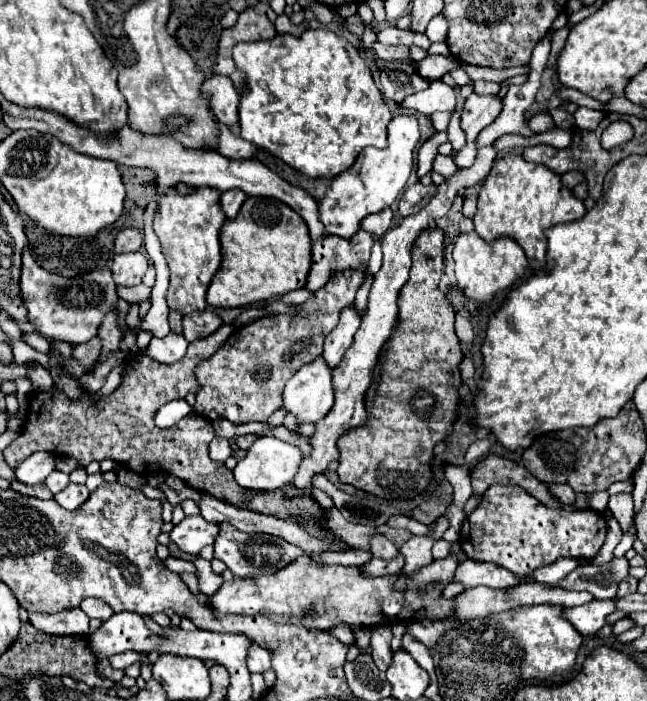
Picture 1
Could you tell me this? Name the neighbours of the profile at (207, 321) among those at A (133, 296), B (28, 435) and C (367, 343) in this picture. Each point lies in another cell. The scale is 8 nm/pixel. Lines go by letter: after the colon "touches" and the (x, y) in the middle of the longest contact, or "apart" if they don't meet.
A: apart
B: touches (206, 336)
C: apart

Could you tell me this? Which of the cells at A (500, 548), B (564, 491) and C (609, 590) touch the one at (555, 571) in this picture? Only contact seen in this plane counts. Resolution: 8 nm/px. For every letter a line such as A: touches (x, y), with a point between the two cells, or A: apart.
A: touches (551, 563)
B: apart
C: touches (567, 574)

